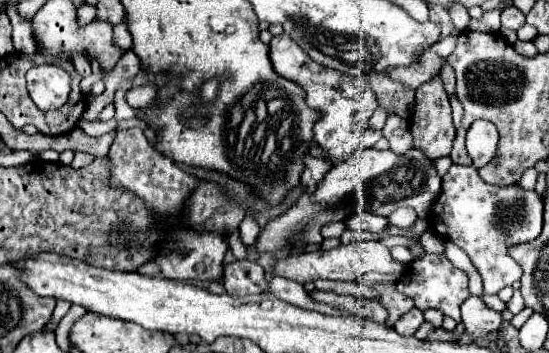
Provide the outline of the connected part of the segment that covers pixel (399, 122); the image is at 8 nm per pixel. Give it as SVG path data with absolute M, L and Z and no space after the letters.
M388 116L386 126L382 128L384 138L390 142L390 150L396 154L406 154L414 148L412 134L410 134L410 122L402 116Z

